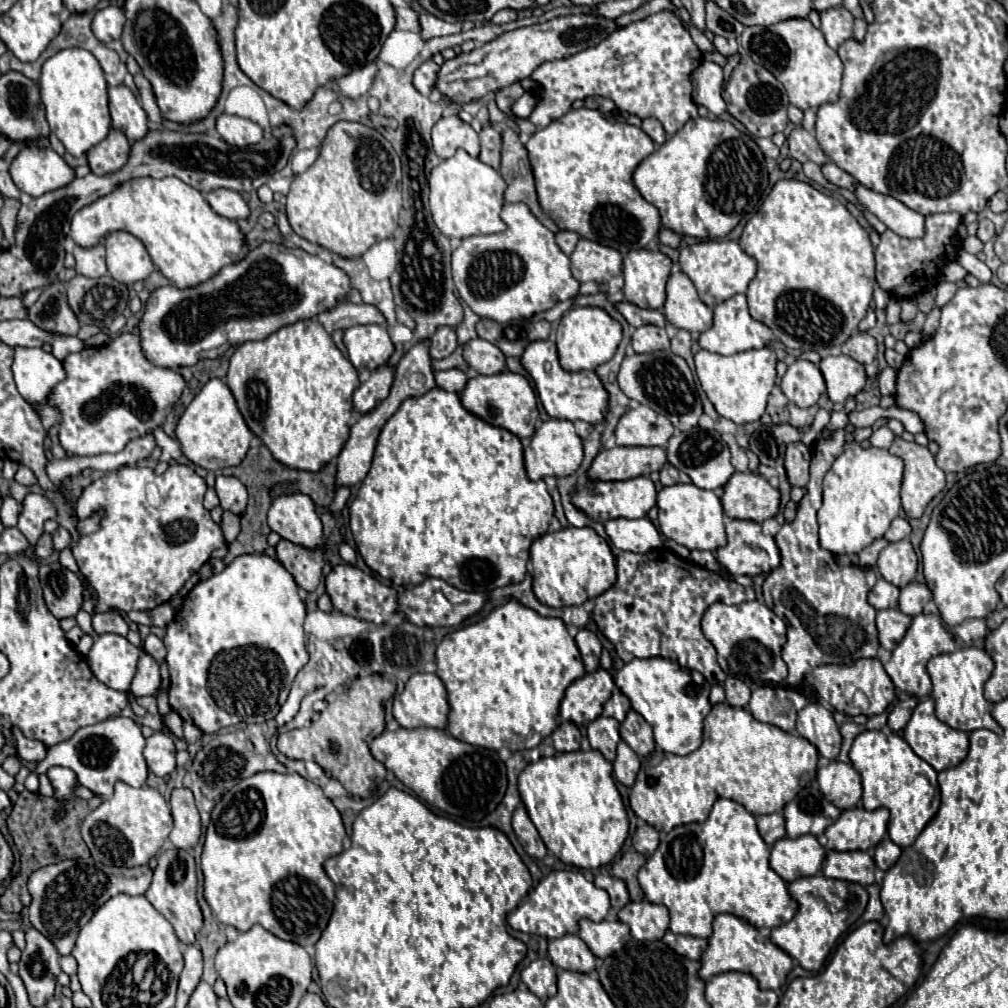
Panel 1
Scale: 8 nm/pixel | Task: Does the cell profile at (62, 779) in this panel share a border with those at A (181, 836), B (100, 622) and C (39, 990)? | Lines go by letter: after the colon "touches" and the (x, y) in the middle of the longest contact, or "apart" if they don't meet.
A: apart
B: apart
C: apart

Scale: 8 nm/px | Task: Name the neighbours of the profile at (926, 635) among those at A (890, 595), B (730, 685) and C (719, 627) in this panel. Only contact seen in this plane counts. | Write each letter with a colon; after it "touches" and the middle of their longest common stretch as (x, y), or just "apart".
A: apart
B: apart
C: apart

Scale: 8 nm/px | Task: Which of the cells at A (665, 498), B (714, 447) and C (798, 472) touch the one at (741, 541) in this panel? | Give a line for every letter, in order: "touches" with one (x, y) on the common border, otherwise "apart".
A: touches (726, 535)
B: apart
C: apart

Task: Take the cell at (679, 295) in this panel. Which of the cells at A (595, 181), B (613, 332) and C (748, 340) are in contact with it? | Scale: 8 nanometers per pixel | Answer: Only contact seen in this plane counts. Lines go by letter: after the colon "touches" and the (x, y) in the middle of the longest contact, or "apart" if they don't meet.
A: apart
B: apart
C: touches (710, 326)

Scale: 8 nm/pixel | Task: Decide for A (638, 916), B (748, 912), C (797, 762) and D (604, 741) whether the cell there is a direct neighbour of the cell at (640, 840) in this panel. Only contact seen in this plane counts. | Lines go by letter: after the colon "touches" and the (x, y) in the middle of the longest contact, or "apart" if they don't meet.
A: apart
B: touches (657, 847)
C: touches (650, 825)
D: apart

